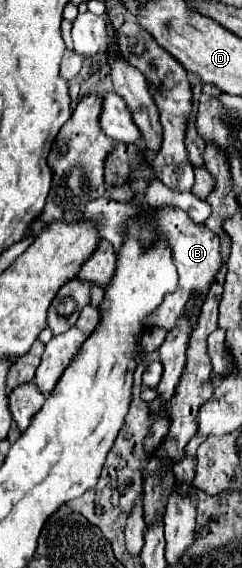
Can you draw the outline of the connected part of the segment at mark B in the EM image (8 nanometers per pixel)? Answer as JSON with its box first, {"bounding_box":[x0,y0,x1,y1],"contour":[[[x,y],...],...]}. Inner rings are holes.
{"bounding_box":[144,207,222,331],"contour":[[[160,207],[160,209],[156,209],[156,213],[154,213],[154,225],[158,227],[158,233],[162,233],[170,241],[170,249],[172,249],[174,265],[178,267],[180,281],[178,281],[176,293],[170,295],[170,297],[166,297],[164,303],[144,323],[148,327],[162,327],[162,329],[170,331],[170,329],[174,329],[176,319],[184,311],[190,293],[194,293],[194,291],[202,293],[202,295],[208,293],[208,287],[210,287],[216,271],[222,265],[220,243],[218,243],[218,237],[210,229],[206,229],[204,223],[196,225],[188,217],[188,213],[182,211],[182,209],[178,209],[178,207]]]}

